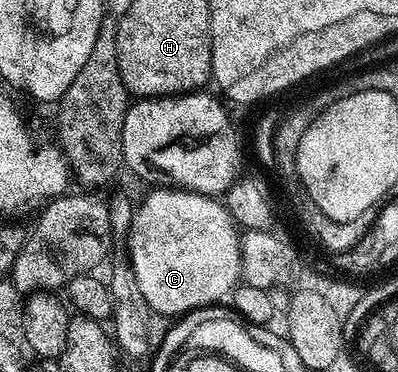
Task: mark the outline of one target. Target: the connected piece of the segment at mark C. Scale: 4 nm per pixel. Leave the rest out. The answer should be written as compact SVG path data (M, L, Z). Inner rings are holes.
M152 189L135 208L132 229L128 235L128 252L131 255L134 274L148 306L156 315L179 317L195 312L195 307L227 300L240 278L240 238L228 210L219 198L199 195L183 189Z

